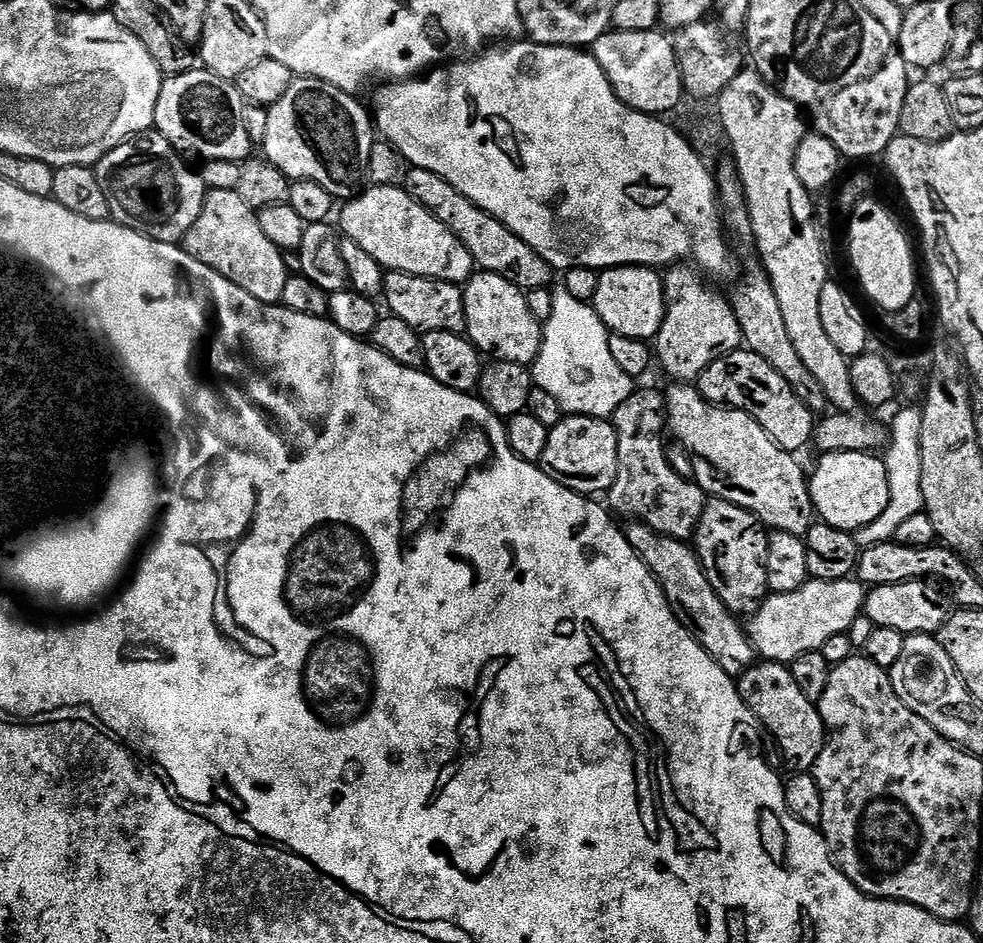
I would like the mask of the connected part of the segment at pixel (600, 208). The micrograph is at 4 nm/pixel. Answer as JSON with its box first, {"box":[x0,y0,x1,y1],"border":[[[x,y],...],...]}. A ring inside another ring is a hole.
{"box":[374,38,732,276],"border":[[[524,38],[519,42],[508,42],[503,46],[488,46],[483,50],[469,55],[467,58],[457,59],[455,62],[449,63],[447,66],[437,66],[421,75],[419,78],[411,80],[397,80],[395,82],[385,83],[376,92],[376,112],[374,108],[374,124],[378,129],[379,135],[388,143],[392,144],[408,159],[408,163],[413,168],[421,168],[422,170],[430,170],[434,174],[441,176],[446,182],[450,182],[454,186],[454,190],[458,190],[470,202],[474,202],[482,209],[483,212],[490,213],[495,220],[502,222],[515,236],[522,238],[522,242],[526,242],[526,246],[530,246],[535,250],[543,260],[552,267],[553,270],[567,270],[570,268],[595,268],[603,270],[605,268],[621,268],[622,266],[630,266],[631,264],[641,264],[643,268],[655,268],[657,270],[667,269],[673,264],[679,264],[687,261],[689,256],[691,263],[695,265],[701,273],[712,276],[728,276],[732,272],[732,252],[728,249],[729,237],[726,235],[724,221],[720,210],[720,198],[716,186],[716,177],[713,169],[707,168],[705,157],[699,156],[692,148],[692,143],[685,138],[684,134],[676,129],[671,123],[668,124],[667,119],[661,118],[659,115],[651,112],[639,112],[630,106],[626,106],[626,102],[622,102],[618,98],[618,94],[614,90],[614,86],[610,86],[610,78],[606,78],[606,74],[602,70],[600,63],[596,61],[591,51],[581,50],[580,48],[566,48],[558,44],[538,44],[531,39]]]}

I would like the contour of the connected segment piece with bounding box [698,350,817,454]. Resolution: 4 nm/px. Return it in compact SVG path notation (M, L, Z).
M737 350L718 358L706 366L698 387L700 393L713 404L737 408L753 416L779 448L796 454L799 448L813 443L817 425L813 412L801 402L798 394L794 394L786 378L782 378L782 374L778 374L778 370L774 370L774 366L758 354Z

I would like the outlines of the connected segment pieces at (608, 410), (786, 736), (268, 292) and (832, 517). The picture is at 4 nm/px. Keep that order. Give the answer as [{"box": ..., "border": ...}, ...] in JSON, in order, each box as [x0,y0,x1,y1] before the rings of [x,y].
[{"box":[530,286,634,420],"border":[[[563,286],[553,287],[551,293],[554,298],[554,306],[550,310],[549,320],[543,321],[540,353],[536,355],[536,359],[530,368],[535,387],[546,390],[552,397],[558,398],[558,406],[562,406],[565,413],[574,416],[593,416],[599,420],[608,420],[618,410],[618,406],[622,406],[622,402],[626,402],[626,398],[630,398],[630,394],[634,390],[633,377],[628,376],[626,370],[622,370],[622,366],[618,366],[618,362],[614,362],[614,354],[610,354],[609,330],[602,322],[602,318],[598,318],[598,314],[593,310],[591,303],[587,300],[574,298],[574,294],[570,294],[570,290],[566,290]]]},{"box":[739,662,826,773],"border":[[[757,662],[739,677],[740,697],[753,712],[765,729],[772,731],[774,739],[780,743],[780,752],[790,767],[797,773],[813,771],[818,758],[826,747],[826,729],[820,709],[806,694],[802,694],[798,682],[794,682],[791,667],[775,662]]]},{"box":[182,190,290,304],"border":[[[211,190],[205,195],[202,214],[198,214],[198,222],[190,226],[190,230],[182,241],[184,251],[190,253],[202,266],[210,266],[218,274],[222,274],[234,286],[246,290],[258,302],[263,304],[280,304],[282,290],[286,290],[286,282],[290,269],[284,259],[285,253],[270,238],[266,238],[262,226],[258,226],[257,209],[246,206],[238,193],[230,190]]]},{"box":[808,452,891,534],"border":[[[825,452],[819,458],[816,469],[813,472],[811,469],[808,489],[815,515],[823,523],[855,534],[886,510],[891,498],[890,482],[879,455],[871,452]]]}]

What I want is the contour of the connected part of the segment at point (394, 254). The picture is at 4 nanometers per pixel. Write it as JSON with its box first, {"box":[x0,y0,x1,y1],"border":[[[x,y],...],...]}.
{"box":[338,186,477,285],"border":[[[372,186],[343,207],[344,213],[338,219],[343,235],[358,242],[388,272],[405,272],[463,285],[477,271],[476,259],[464,243],[404,188]]]}

